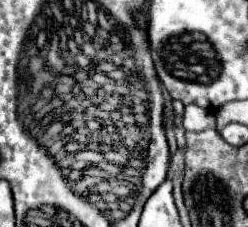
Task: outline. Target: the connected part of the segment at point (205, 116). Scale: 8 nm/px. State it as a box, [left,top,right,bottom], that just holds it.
[183,104,215,132]

